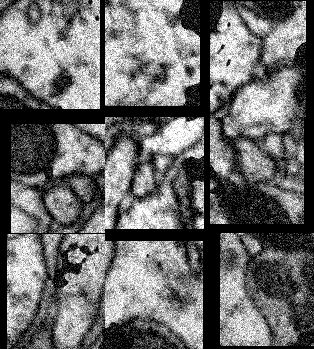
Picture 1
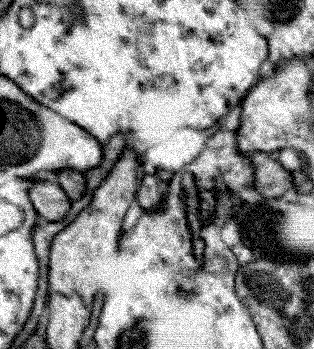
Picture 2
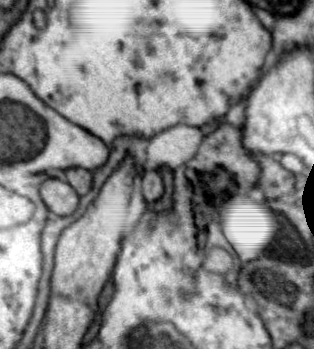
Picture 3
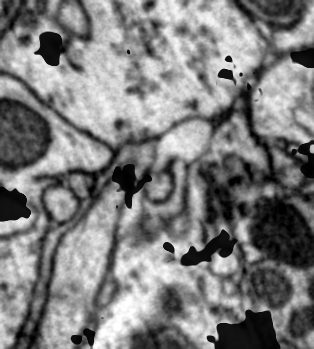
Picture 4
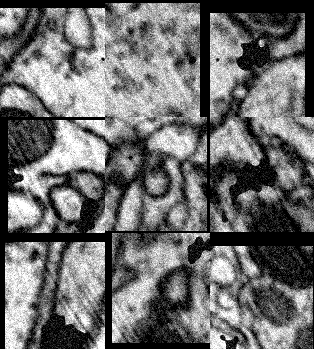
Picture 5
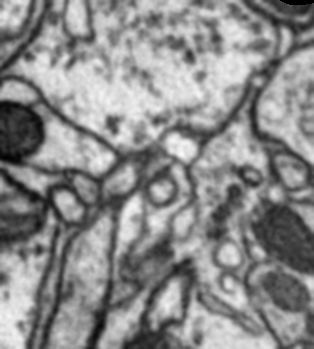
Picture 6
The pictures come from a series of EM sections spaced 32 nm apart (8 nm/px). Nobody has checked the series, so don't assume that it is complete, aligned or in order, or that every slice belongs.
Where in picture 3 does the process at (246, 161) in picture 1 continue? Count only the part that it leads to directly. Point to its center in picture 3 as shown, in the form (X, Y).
(274, 182)

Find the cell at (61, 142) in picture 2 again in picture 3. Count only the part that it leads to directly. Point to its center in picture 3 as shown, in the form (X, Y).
(5, 124)

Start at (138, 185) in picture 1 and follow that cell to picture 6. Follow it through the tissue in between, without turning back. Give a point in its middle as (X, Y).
(161, 190)

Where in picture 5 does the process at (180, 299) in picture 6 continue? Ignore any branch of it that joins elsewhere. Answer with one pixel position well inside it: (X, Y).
(175, 291)

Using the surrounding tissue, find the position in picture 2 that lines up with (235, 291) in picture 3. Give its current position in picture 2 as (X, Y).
(232, 293)

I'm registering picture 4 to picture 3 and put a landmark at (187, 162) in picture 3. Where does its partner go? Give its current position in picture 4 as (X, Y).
(200, 155)

